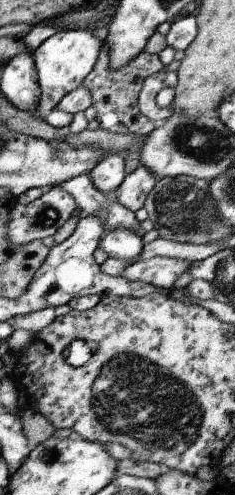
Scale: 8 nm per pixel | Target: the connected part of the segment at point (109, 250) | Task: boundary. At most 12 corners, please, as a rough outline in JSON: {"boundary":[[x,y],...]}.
{"boundary":[[137,231],[104,233],[98,247],[109,258],[129,263],[143,245]]}

